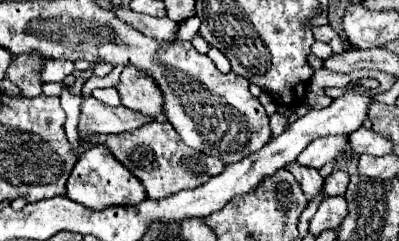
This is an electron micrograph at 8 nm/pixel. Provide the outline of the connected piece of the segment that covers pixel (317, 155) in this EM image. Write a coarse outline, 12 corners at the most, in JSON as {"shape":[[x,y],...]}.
{"shape":[[348,136],[312,140],[298,164],[322,168],[350,152]]}

